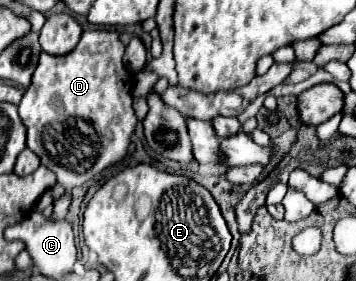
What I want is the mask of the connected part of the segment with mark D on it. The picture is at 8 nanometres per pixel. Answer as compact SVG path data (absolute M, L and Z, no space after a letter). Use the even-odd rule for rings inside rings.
M97 28L83 32L73 52L65 56L51 56L41 52L39 64L33 74L33 82L19 102L19 116L27 128L27 146L37 152L43 166L55 172L57 182L71 190L89 182L101 170L121 162L127 156L131 134L137 128L137 116L133 110L133 76L123 64L125 44L117 30Z

